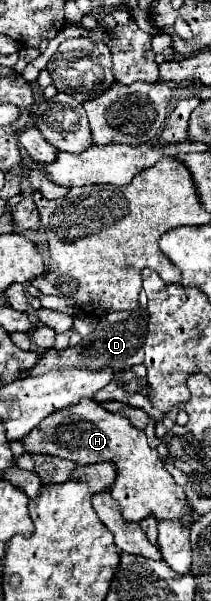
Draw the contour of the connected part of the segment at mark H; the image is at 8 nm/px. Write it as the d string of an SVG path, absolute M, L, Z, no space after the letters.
M93 398L81 400L75 408L53 412L35 426L23 444L29 454L49 454L73 460L75 464L95 464L113 462L117 464L117 480L113 482L113 498L123 510L127 522L141 522L153 516L155 520L181 520L183 524L193 524L195 516L187 504L185 490L175 484L173 476L163 468L157 450L149 448L145 432L131 426L123 414L107 412Z

